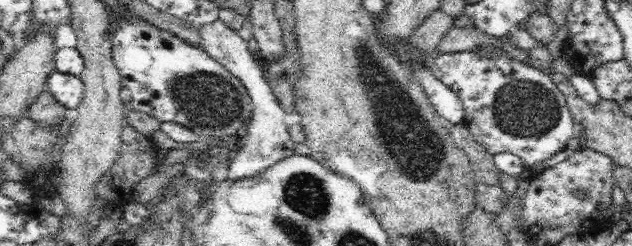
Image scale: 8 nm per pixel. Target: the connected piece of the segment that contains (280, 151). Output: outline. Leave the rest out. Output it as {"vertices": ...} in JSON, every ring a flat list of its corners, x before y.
{"vertices":[[217,19,209,25,203,25,199,33,205,52,241,80,251,96,251,115,247,127,244,127,239,135,240,146,230,155,227,178,229,181,239,181,245,177,257,177,277,161,295,155,296,143,291,141,291,135,285,124,285,110,272,92,272,87,267,81,267,72,258,63,259,56,249,51,248,43,241,39,235,30,224,25,221,19]]}

